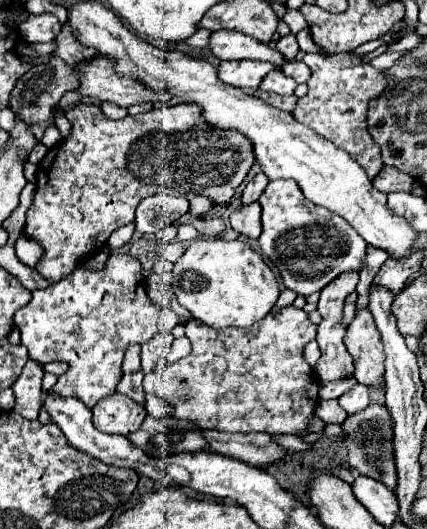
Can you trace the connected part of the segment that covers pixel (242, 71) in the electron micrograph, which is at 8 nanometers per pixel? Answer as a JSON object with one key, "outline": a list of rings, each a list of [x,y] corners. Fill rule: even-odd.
{"outline":[[[225,60],[219,64],[219,78],[225,84],[237,86],[241,90],[257,90],[261,78],[273,70],[269,62],[255,60]]]}

